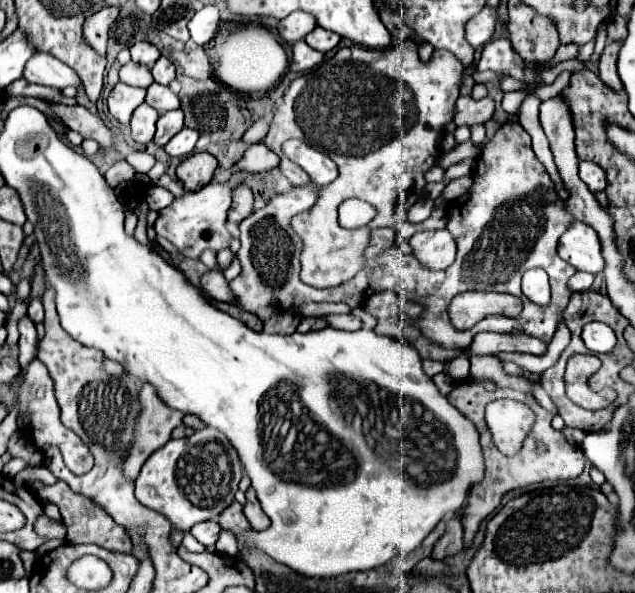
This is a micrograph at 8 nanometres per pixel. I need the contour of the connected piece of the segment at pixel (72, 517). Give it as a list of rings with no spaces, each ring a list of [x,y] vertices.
[[[60,480],[52,486],[46,486],[42,482],[34,482],[32,492],[58,506],[58,510],[62,514],[62,522],[68,530],[66,532],[68,544],[96,544],[96,546],[102,546],[102,548],[112,550],[112,552],[124,552],[124,554],[132,552],[132,540],[130,540],[128,532],[124,528],[116,526],[116,522],[112,518],[108,518],[108,514],[102,512],[102,508],[96,508],[96,504],[92,504],[88,498],[72,492],[68,488],[68,484],[64,484]]]

